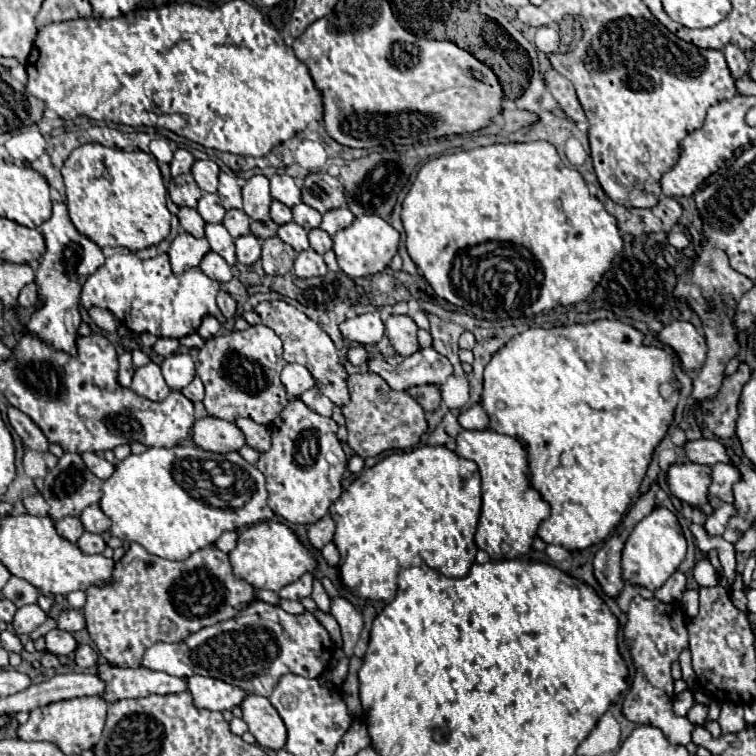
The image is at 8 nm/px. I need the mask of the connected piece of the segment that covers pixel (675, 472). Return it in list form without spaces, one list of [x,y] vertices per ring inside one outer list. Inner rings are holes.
[[[674,463],[666,471],[666,485],[672,495],[688,505],[700,507],[706,515],[710,515],[712,505],[706,501],[706,489],[710,485],[710,467],[696,463]]]

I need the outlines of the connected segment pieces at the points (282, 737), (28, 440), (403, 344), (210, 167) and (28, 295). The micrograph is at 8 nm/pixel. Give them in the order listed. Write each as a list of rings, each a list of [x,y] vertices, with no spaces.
[[[248,695],[240,703],[240,709],[248,731],[256,737],[260,747],[280,751],[286,745],[286,727],[266,697]]]
[[[8,405],[8,421],[14,427],[14,431],[20,435],[20,439],[24,441],[26,447],[30,447],[34,451],[48,451],[48,441],[46,441],[44,433],[34,425],[34,421],[26,413]]]
[[[390,315],[386,321],[386,335],[390,339],[390,345],[402,357],[408,357],[420,349],[416,333],[418,327],[408,315]]]
[[[210,159],[206,161],[194,161],[192,165],[192,177],[198,183],[198,187],[206,193],[216,193],[218,187],[218,165]]]
[[[36,283],[24,285],[24,289],[18,295],[18,303],[22,307],[32,307],[32,305],[36,305],[36,301],[38,301],[38,287],[36,287]]]

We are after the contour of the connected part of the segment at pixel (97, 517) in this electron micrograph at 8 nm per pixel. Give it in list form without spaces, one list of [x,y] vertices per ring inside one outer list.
[[[98,505],[86,507],[80,515],[80,521],[82,521],[86,531],[96,533],[96,535],[106,535],[110,529],[110,519],[102,513],[102,509]]]

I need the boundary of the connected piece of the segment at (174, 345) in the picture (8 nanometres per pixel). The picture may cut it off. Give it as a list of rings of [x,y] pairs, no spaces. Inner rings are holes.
[[[160,337],[160,339],[154,343],[152,349],[154,349],[158,355],[168,357],[168,355],[172,355],[174,351],[178,351],[178,347],[180,347],[178,339],[164,339],[164,337]]]

